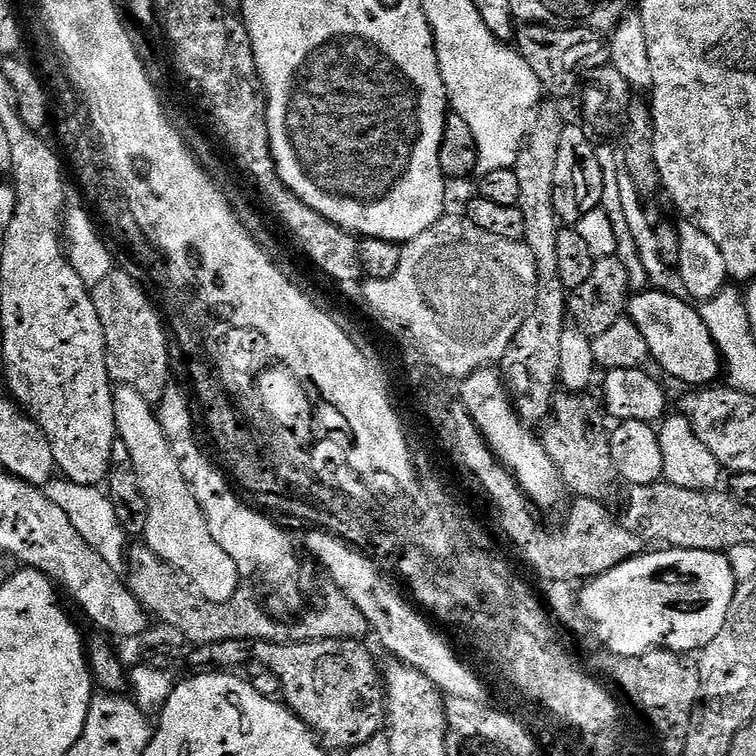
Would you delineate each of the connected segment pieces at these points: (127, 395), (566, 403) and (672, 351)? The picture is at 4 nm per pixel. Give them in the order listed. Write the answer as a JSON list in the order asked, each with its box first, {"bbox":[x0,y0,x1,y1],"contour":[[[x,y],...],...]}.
[{"bbox":[112,387,242,603],"contour":[[[117,387],[112,393],[112,405],[114,406],[114,422],[116,423],[116,435],[119,443],[124,444],[128,451],[127,463],[134,470],[138,478],[138,486],[142,486],[142,494],[148,503],[147,522],[142,526],[144,532],[143,541],[164,563],[167,563],[177,573],[180,573],[200,595],[210,603],[226,603],[232,596],[241,591],[240,576],[242,569],[218,546],[210,534],[208,524],[205,522],[204,512],[198,506],[186,478],[182,478],[182,470],[178,466],[178,458],[170,450],[170,442],[160,425],[160,418],[153,401],[142,398],[138,390],[133,388]]]},{"bbox":[542,391,618,500],"contour":[[[561,391],[552,401],[552,410],[548,414],[546,423],[543,425],[542,441],[547,454],[550,454],[550,462],[558,466],[558,474],[562,478],[565,489],[573,497],[581,500],[600,500],[608,492],[608,487],[618,480],[614,458],[611,457],[610,428],[604,425],[606,412],[601,401],[596,400],[591,394],[579,392]]]},{"bbox":[626,288,722,388],"contour":[[[652,288],[635,293],[629,299],[626,312],[646,338],[653,363],[656,362],[674,379],[690,384],[689,387],[701,388],[717,381],[715,379],[722,372],[722,357],[699,311],[691,303],[688,305],[685,302],[681,297]]]}]

